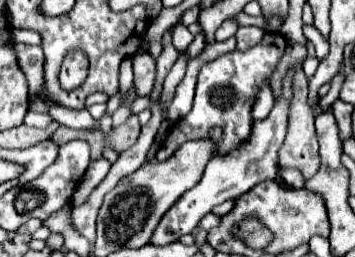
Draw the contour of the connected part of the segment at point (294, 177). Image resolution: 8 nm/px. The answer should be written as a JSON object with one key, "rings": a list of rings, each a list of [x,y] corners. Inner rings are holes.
{"rings":[[[281,170],[281,178],[283,178],[285,184],[291,186],[291,188],[303,188],[303,184],[305,184],[303,176],[301,176],[297,170]]]}

